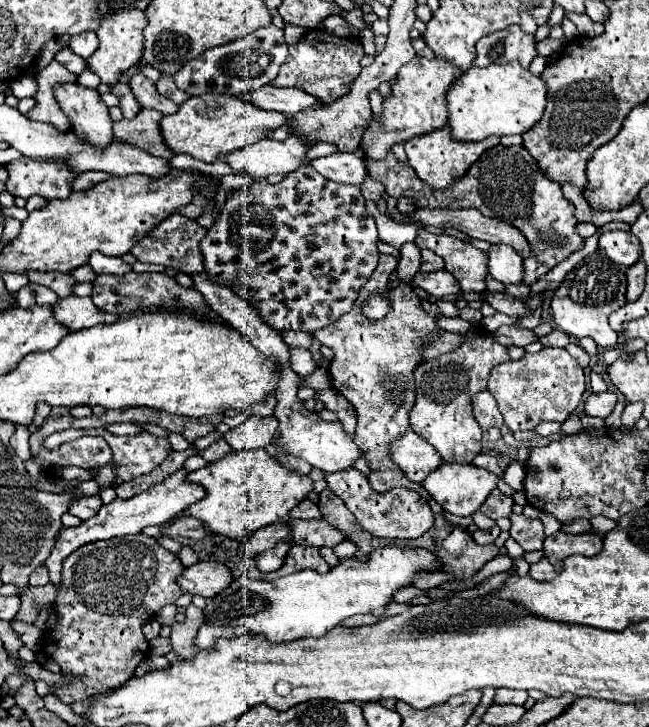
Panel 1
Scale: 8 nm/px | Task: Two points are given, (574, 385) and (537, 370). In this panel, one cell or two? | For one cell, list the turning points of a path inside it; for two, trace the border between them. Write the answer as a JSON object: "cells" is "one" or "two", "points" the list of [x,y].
{"cells":"one","points":[[560,374]]}

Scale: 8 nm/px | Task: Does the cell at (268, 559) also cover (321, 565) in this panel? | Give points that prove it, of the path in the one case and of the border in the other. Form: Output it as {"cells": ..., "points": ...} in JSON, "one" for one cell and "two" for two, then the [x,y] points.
{"cells":"two","points":[[263,574],[273,572],[273,570],[278,570],[285,563],[285,556],[287,555],[287,552],[289,552],[290,548],[290,540]]}

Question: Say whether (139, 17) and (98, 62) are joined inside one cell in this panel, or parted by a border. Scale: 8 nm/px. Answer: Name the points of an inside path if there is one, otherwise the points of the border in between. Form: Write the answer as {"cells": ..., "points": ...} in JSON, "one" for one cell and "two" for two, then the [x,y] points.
{"cells":"one","points":[[118,42]]}

